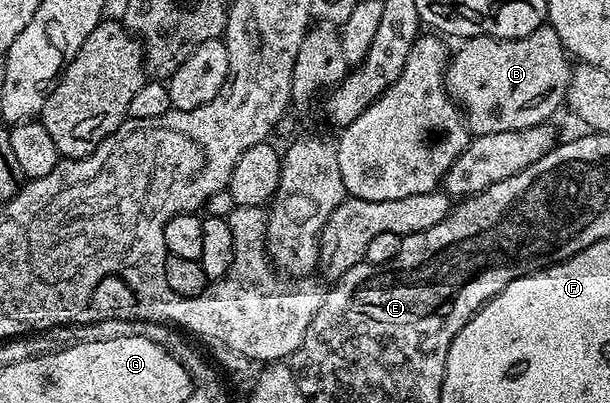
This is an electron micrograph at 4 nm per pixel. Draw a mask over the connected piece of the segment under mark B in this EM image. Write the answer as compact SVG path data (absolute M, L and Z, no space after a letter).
M551 26L535 29L527 37L496 39L490 35L475 35L464 40L457 52L452 52L445 68L445 89L461 108L466 124L474 136L487 133L507 133L549 123L552 115L565 103L569 78L573 76L570 56L559 41L559 33Z

